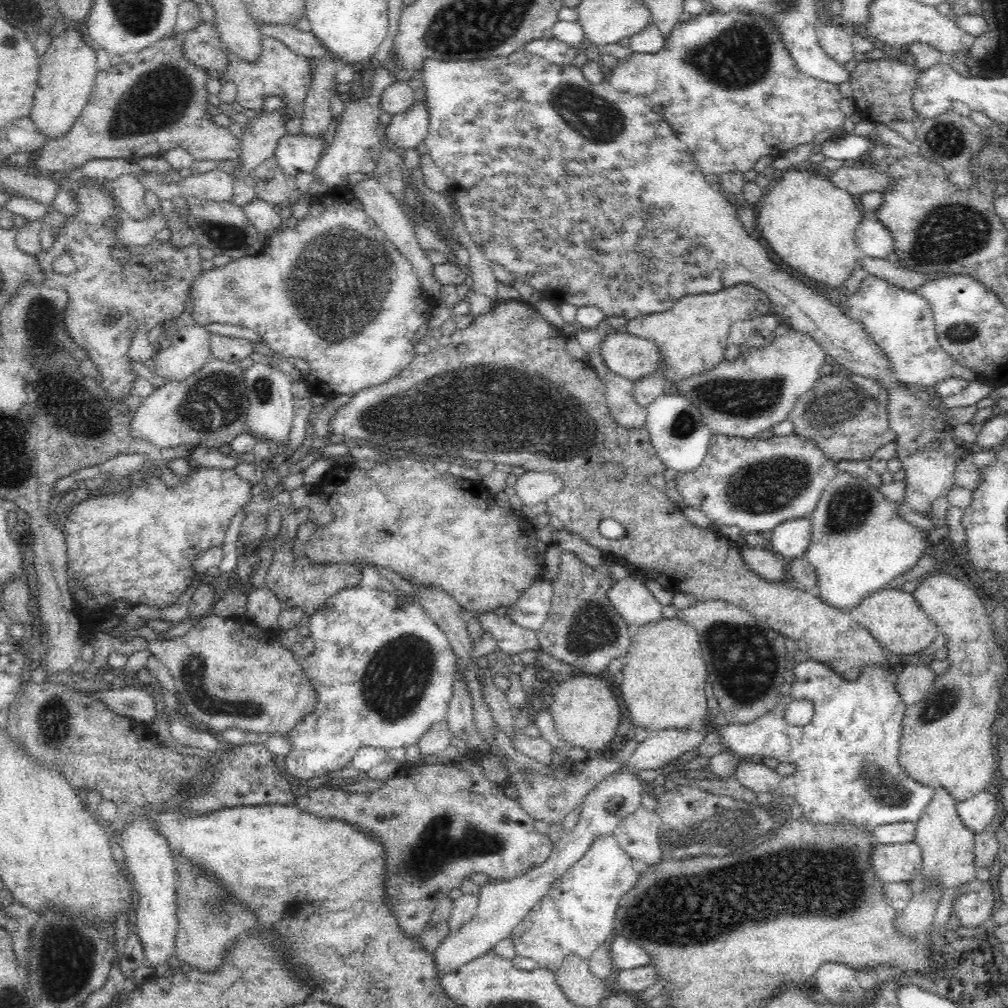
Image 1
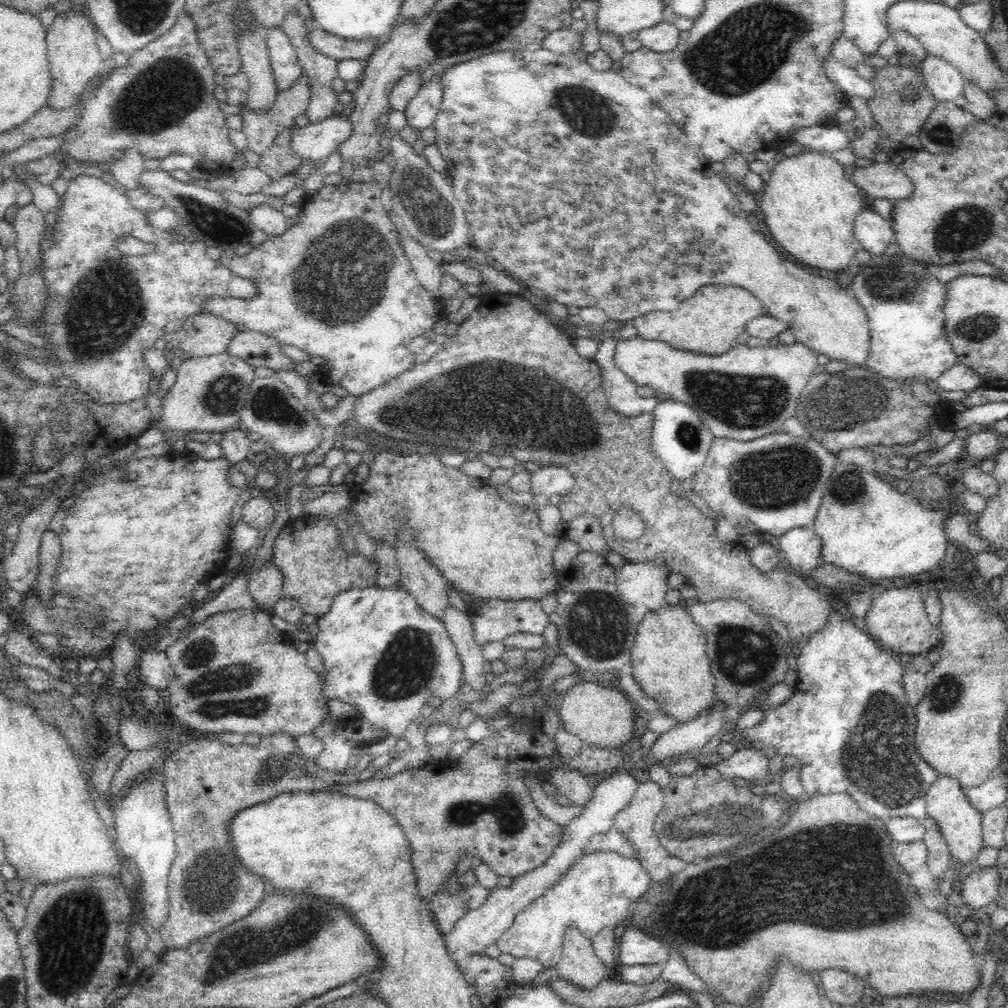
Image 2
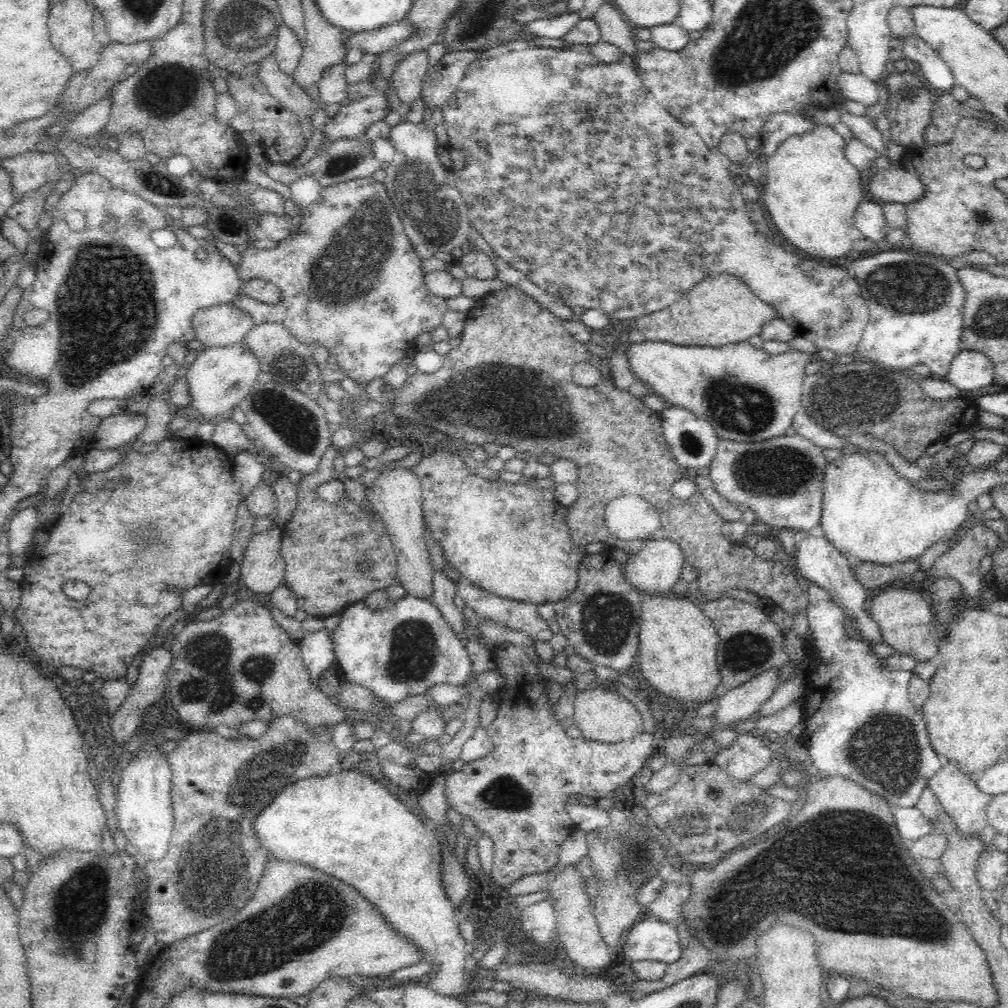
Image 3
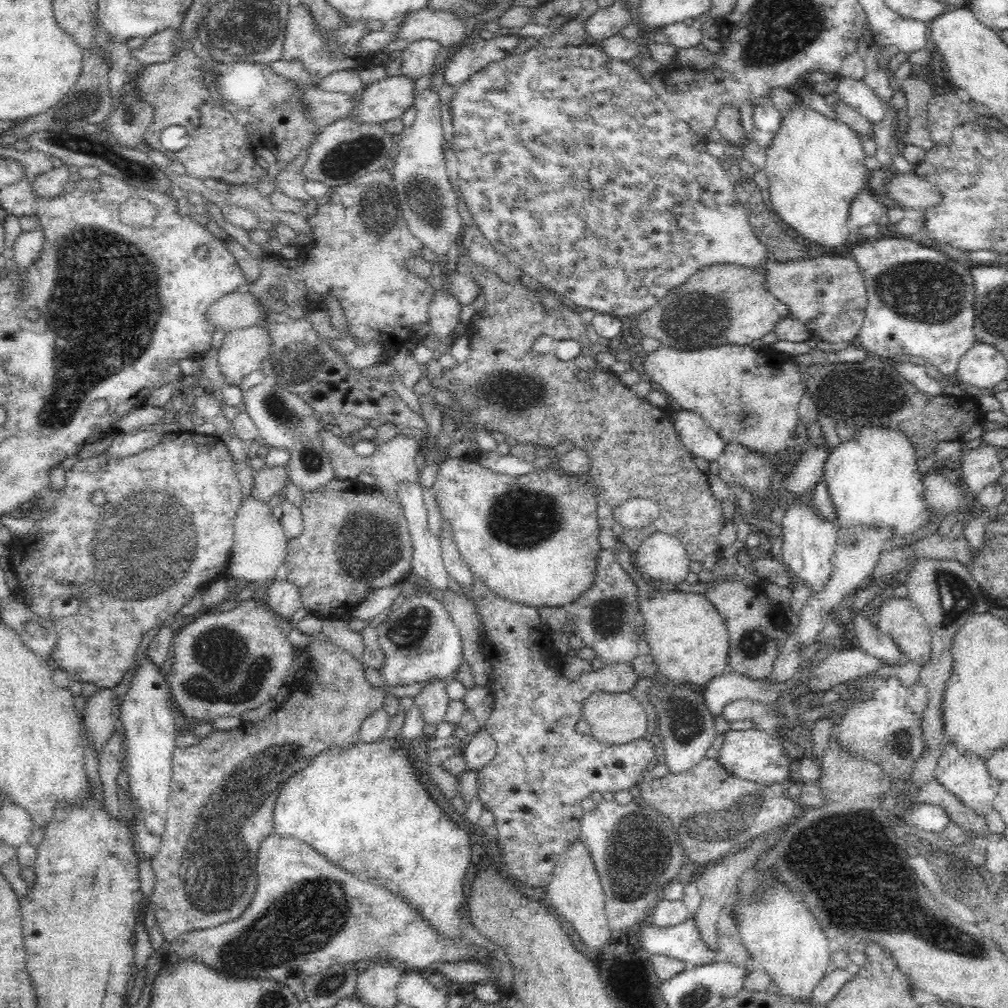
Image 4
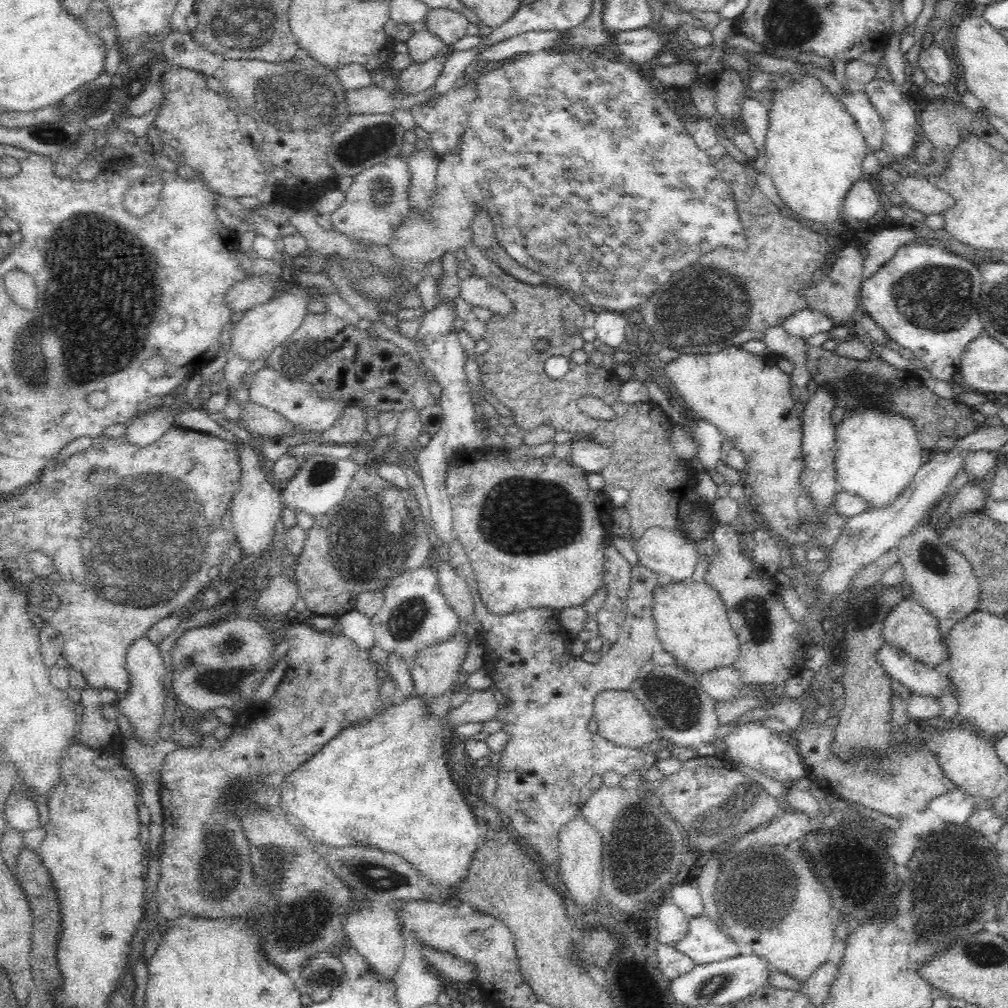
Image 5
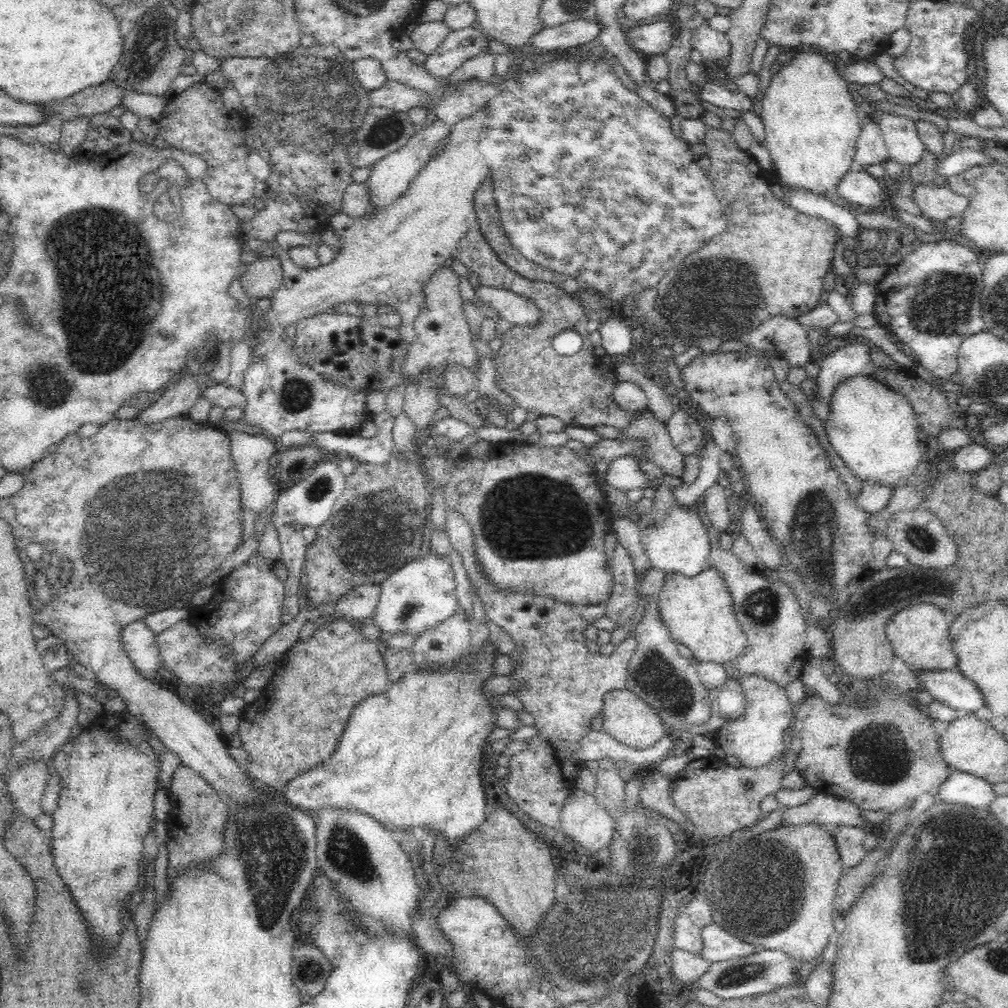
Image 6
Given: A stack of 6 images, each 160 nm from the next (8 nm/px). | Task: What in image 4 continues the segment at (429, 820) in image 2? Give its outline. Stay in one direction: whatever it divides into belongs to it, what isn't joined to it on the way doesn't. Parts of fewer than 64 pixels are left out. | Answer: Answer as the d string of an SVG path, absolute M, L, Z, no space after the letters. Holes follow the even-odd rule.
M477 578L473 584L473 594L480 608L482 618L481 624L483 624L483 639L480 645L486 649L484 652L486 659L492 665L492 673L488 682L488 686L492 689L492 694L494 695L494 706L492 706L490 718L485 722L483 728L486 729L486 732L490 734L492 739L494 739L497 744L496 756L494 756L494 758L492 758L492 760L490 760L486 766L482 766L482 768L478 768L478 770L475 771L477 790L476 797L481 802L483 809L493 813L494 825L497 830L497 832L494 833L493 840L498 847L502 860L501 863L503 863L502 865L506 867L506 873L502 874L507 878L510 878L511 881L520 887L528 886L540 888L542 886L547 886L551 882L561 854L569 848L571 842L574 842L576 839L580 838L580 817L583 815L586 809L588 797L590 797L591 794L594 794L594 792L599 792L600 794L611 792L615 794L619 790L632 791L634 786L639 784L641 780L646 777L647 773L649 772L649 768L655 762L656 756L654 753L654 748L652 747L653 744L649 741L647 736L632 740L632 742L628 742L626 744L608 746L608 744L596 740L591 734L581 735L574 731L574 724L576 724L578 720L582 719L582 702L585 701L586 698L588 698L592 693L598 691L607 693L628 693L630 688L634 686L634 682L636 682L639 677L634 674L631 663L616 663L605 664L603 668L600 668L600 670L594 670L592 672L588 672L588 674L582 674L578 680L568 681L568 679L562 675L559 664L557 663L559 655L555 655L551 649L552 630L544 621L542 621L540 615L538 615L538 609L536 609L536 607L526 606L524 604L502 598L501 596L494 594L494 591L490 590L486 586L486 583L477 580Z

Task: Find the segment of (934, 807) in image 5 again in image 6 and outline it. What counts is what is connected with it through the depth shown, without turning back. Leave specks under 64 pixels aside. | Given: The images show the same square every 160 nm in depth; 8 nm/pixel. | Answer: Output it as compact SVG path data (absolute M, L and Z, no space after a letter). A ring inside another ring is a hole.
M951 770L949 777L940 785L937 800L951 805L970 808L988 806L994 800L992 785L980 777L958 770Z

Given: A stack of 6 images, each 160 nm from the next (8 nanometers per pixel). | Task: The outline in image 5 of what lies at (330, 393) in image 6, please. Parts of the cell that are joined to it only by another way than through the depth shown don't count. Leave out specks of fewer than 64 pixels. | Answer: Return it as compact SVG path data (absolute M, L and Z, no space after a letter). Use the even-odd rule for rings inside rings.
M264 367L256 373L250 388L250 401L269 410L278 412L292 425L302 427L304 431L324 432L332 428L342 415L344 407L342 402L321 400L315 395L313 387L309 384L301 384L280 375L272 367Z

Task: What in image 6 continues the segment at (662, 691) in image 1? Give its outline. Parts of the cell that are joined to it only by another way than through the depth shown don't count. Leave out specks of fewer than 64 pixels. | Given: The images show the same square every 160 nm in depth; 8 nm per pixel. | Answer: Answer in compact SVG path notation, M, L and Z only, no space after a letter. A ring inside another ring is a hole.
M707 566L693 577L665 573L663 587L657 595L655 605L672 640L691 650L693 662L724 664L740 656L746 648L746 635L742 633L734 616L730 591L714 567Z

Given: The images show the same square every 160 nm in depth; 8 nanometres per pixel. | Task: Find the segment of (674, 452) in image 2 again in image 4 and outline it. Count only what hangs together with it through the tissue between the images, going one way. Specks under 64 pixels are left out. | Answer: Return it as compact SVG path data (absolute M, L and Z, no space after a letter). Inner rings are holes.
M675 407L674 410L670 410L669 418L672 420L675 432L682 441L684 449L693 458L701 457L705 461L712 462L722 455L726 442L722 441L720 436L710 426L707 426L698 414Z

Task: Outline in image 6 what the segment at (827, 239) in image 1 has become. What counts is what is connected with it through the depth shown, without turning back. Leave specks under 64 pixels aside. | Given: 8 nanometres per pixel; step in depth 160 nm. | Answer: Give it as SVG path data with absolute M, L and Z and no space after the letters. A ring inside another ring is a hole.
M796 49L790 64L782 66L763 92L757 114L764 124L764 143L770 153L773 178L787 190L808 190L811 194L828 195L835 192L845 174L853 170L855 148L861 130L857 104L848 93L848 81L838 73L826 54L812 49Z

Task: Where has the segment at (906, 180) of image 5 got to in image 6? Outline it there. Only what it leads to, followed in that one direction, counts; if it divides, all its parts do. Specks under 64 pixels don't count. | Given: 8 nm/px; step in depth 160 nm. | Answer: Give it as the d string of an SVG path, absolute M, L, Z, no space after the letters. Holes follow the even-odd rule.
M941 182L933 186L916 185L911 199L920 207L923 217L941 221L957 216L968 206L968 200L964 196L955 194Z

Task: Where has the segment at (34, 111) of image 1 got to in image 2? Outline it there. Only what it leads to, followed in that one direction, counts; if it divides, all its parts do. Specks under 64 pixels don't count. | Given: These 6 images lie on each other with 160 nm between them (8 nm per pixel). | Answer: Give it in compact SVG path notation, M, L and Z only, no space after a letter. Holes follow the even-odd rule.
M83 7L71 8L68 13L58 15L50 25L46 36L47 58L50 67L50 92L46 105L54 110L66 110L80 103L85 88L93 78L109 70L109 63L102 60L97 46L97 32Z

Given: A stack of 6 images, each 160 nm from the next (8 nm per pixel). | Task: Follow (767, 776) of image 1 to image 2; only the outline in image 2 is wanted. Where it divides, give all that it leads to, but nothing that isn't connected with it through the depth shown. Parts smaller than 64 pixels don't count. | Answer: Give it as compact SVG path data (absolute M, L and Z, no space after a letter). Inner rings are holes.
M739 745L730 758L721 759L713 765L722 778L743 778L748 782L764 782L769 774L769 759L756 747Z

